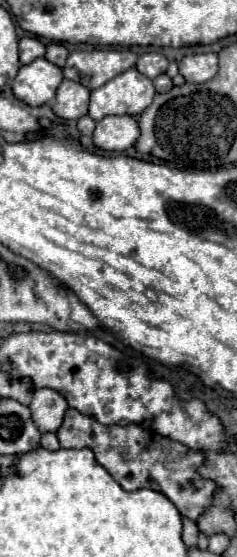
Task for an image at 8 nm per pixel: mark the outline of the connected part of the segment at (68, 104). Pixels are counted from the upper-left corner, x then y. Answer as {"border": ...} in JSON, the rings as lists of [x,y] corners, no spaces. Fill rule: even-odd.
{"border":[[[62,80],[50,106],[58,118],[78,120],[88,112],[88,100],[90,100],[90,90],[86,86],[82,86],[80,82]]]}

